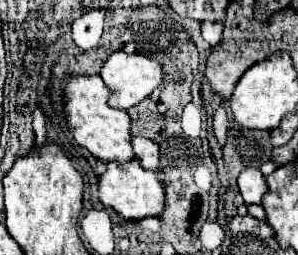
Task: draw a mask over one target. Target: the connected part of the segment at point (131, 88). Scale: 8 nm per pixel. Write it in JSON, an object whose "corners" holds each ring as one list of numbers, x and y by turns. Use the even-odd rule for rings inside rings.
{"corners":[[115,51,101,69,101,79,113,91,111,107,129,109,147,99,163,81,163,67,159,61,145,55,125,55]]}

